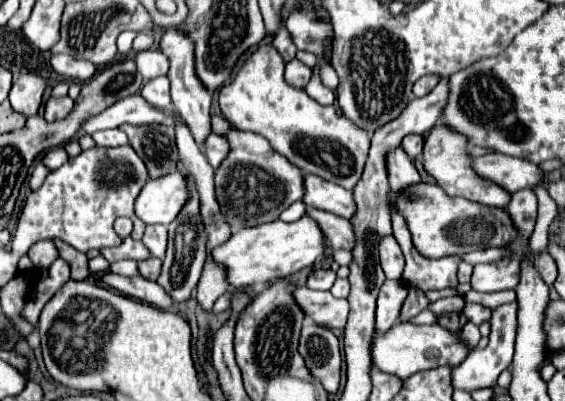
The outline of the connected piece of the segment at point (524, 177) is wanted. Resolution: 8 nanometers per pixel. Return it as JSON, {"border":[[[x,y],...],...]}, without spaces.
{"border":[[[492,153],[474,159],[476,171],[498,183],[510,193],[516,193],[518,189],[534,189],[544,179],[544,173],[538,165],[532,161],[522,161],[520,157],[510,157],[502,153]]]}

